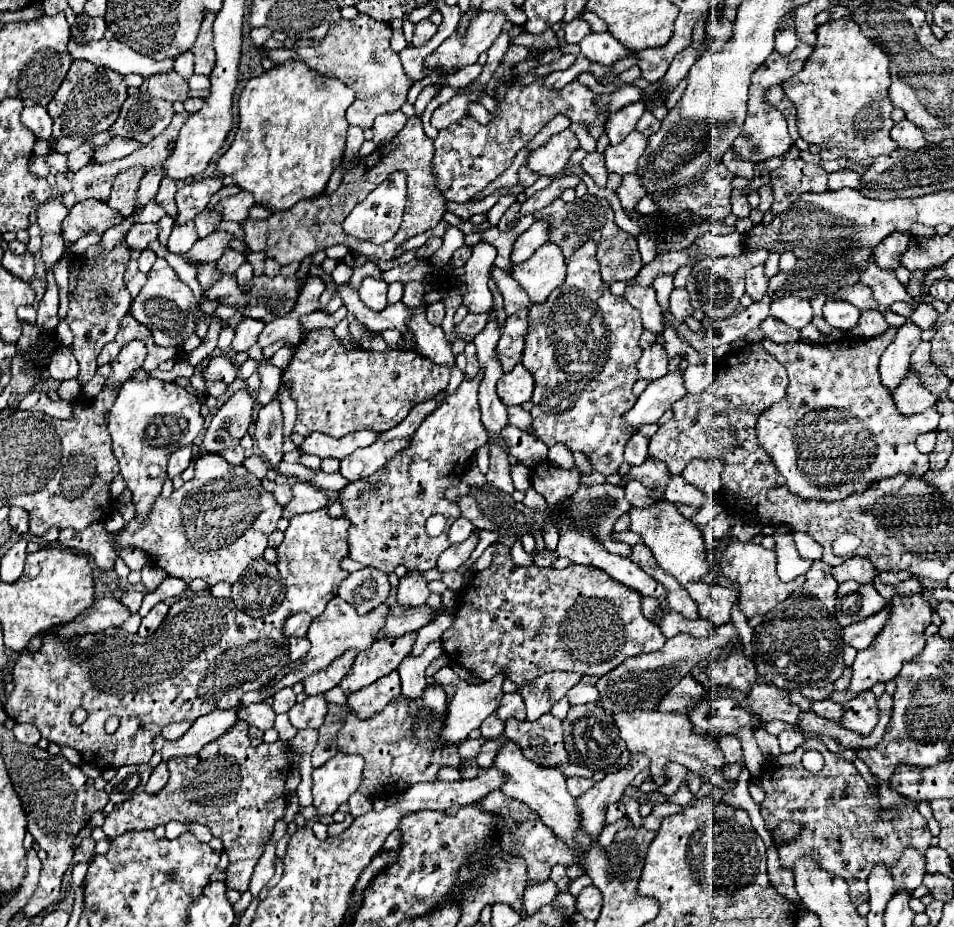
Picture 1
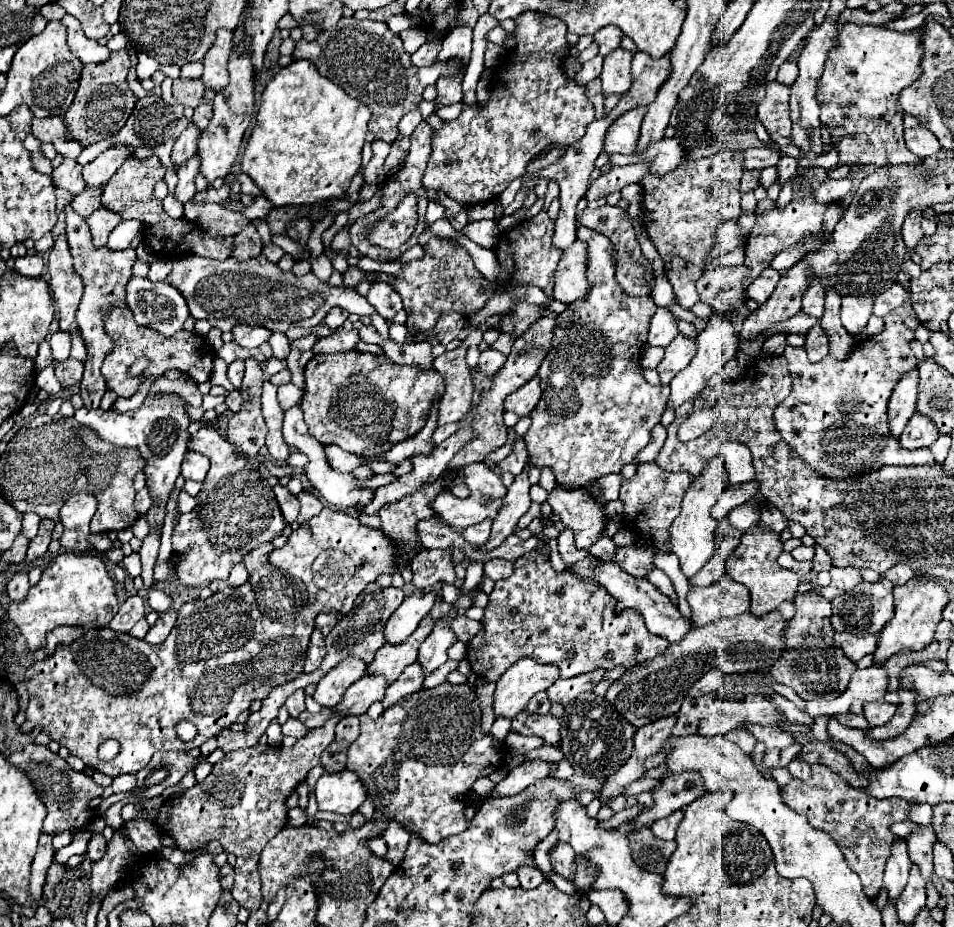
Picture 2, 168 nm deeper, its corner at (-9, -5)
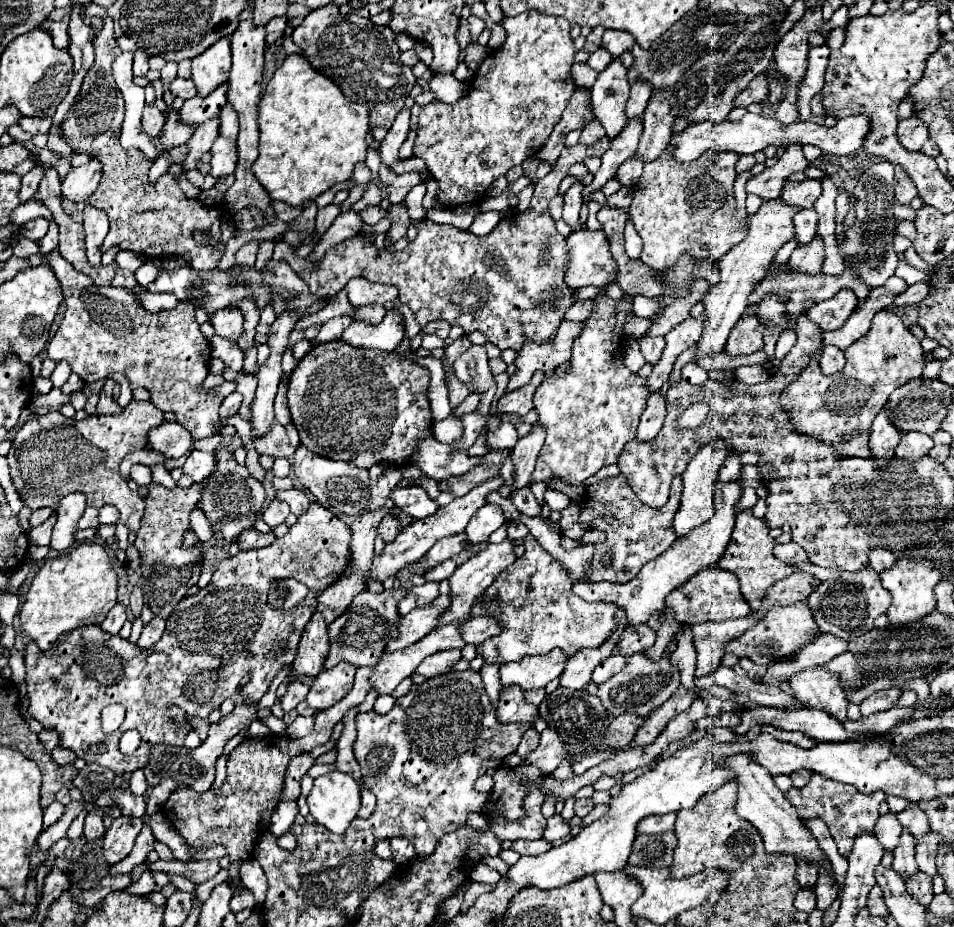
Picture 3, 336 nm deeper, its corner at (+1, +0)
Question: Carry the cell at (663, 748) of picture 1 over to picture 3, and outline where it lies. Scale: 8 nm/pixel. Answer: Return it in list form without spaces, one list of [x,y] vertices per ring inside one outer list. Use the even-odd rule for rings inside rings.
[[[736,754],[736,756],[730,756],[726,760],[728,768],[732,768],[738,776],[736,776],[736,782],[738,782],[738,802],[736,802],[736,814],[746,818],[748,822],[752,822],[758,832],[762,834],[762,840],[764,840],[764,846],[768,852],[786,852],[786,854],[792,854],[792,856],[802,856],[802,858],[808,858],[810,862],[814,862],[818,868],[826,868],[826,870],[832,870],[832,864],[830,860],[826,858],[826,854],[818,848],[818,842],[816,838],[810,834],[808,828],[804,828],[804,824],[800,822],[798,814],[796,814],[796,808],[792,808],[792,804],[784,798],[784,794],[776,788],[772,776],[768,776],[766,768],[752,762],[748,756],[744,754]]]

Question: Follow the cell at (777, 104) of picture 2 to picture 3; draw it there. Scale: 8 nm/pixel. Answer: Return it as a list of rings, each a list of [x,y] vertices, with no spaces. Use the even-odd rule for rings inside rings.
[[[760,74],[760,76],[756,76],[750,84],[748,84],[748,88],[744,88],[738,96],[736,96],[736,100],[734,100],[734,106],[744,106],[744,108],[748,108],[750,104],[754,104],[754,102],[766,102],[766,98],[768,98],[768,80],[766,80],[766,76],[764,74]]]

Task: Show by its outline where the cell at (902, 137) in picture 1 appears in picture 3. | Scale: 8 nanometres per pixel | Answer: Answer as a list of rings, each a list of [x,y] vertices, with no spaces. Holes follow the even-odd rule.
[[[910,116],[900,120],[898,124],[898,140],[906,150],[920,150],[928,140],[928,128],[918,116]]]

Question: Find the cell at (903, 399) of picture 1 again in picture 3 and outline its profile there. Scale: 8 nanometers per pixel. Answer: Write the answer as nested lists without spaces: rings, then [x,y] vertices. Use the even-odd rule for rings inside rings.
[[[906,432],[902,434],[902,440],[896,448],[896,458],[900,460],[918,460],[926,456],[932,450],[934,442],[930,436],[924,436],[920,432]]]

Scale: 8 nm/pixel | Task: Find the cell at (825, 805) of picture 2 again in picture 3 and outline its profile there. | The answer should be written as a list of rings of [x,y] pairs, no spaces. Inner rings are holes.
[[[812,774],[812,780],[804,788],[792,788],[786,792],[788,802],[798,810],[798,816],[802,820],[808,818],[820,818],[826,822],[832,838],[838,844],[840,854],[850,854],[854,838],[860,832],[872,832],[876,820],[880,818],[878,806],[886,800],[884,792],[874,792],[874,794],[862,794],[856,792],[856,788],[848,788],[848,784],[836,784],[836,780],[824,780],[820,774]]]

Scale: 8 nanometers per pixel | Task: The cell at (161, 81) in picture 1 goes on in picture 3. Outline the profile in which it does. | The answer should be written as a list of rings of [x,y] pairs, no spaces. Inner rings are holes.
[[[176,78],[172,84],[170,84],[170,90],[178,96],[178,98],[194,98],[196,96],[196,86],[192,80],[182,80],[182,78]]]

